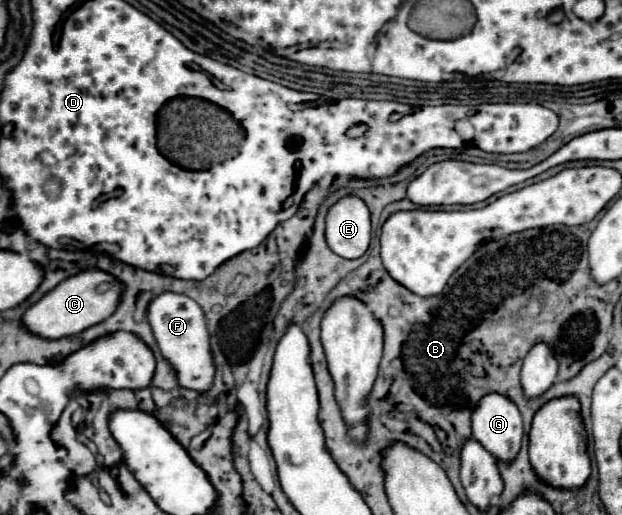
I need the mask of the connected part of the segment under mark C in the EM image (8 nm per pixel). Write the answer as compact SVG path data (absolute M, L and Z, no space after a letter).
M86 269L86 273L78 273L78 277L68 277L62 285L56 285L46 297L34 303L24 315L22 323L36 335L44 339L60 339L76 335L114 313L118 301L122 297L122 281L114 281L110 273L98 273L98 269Z

